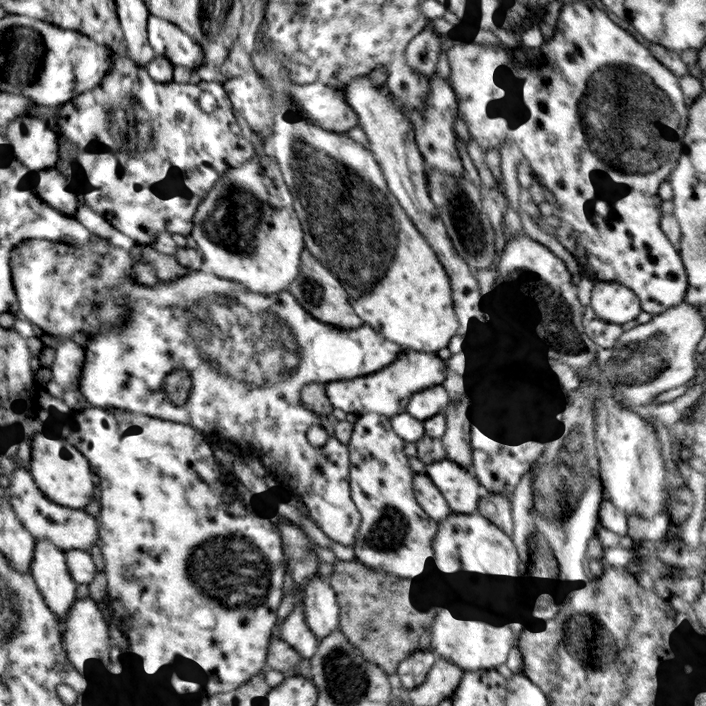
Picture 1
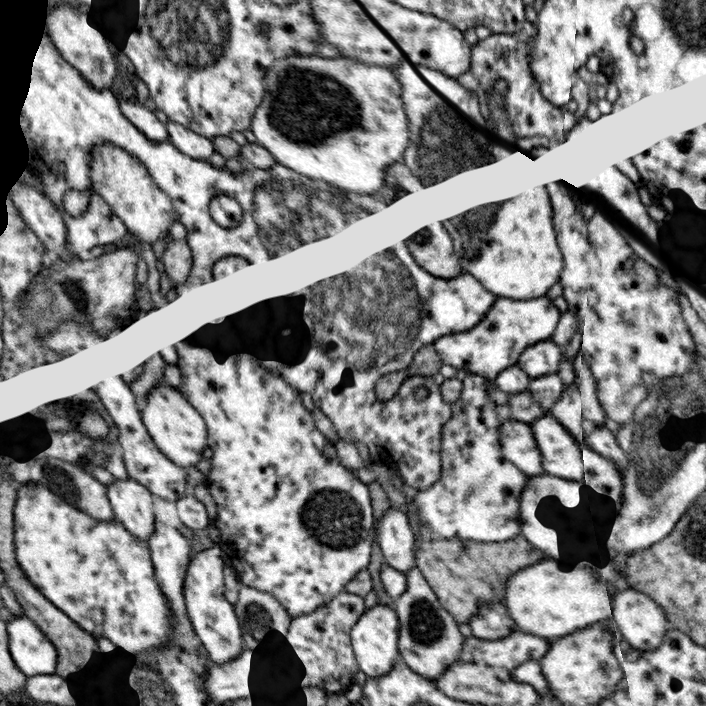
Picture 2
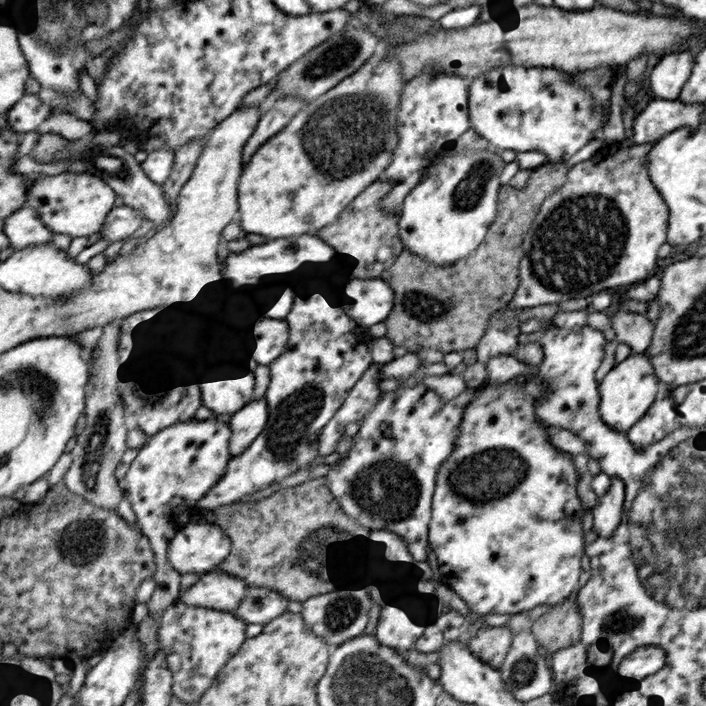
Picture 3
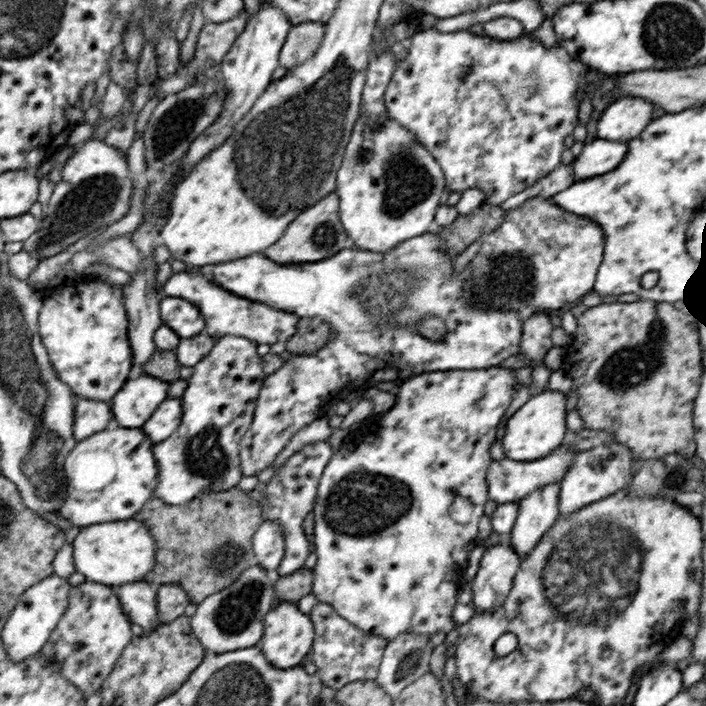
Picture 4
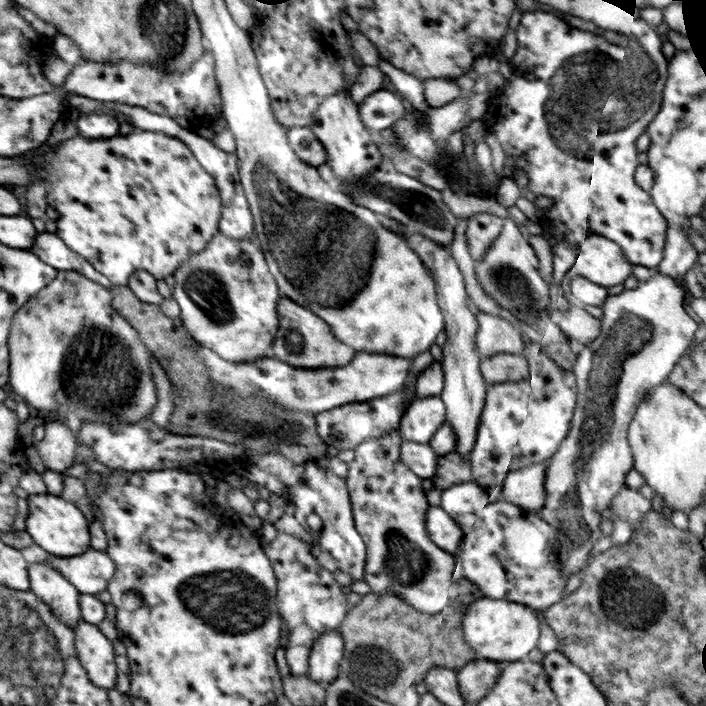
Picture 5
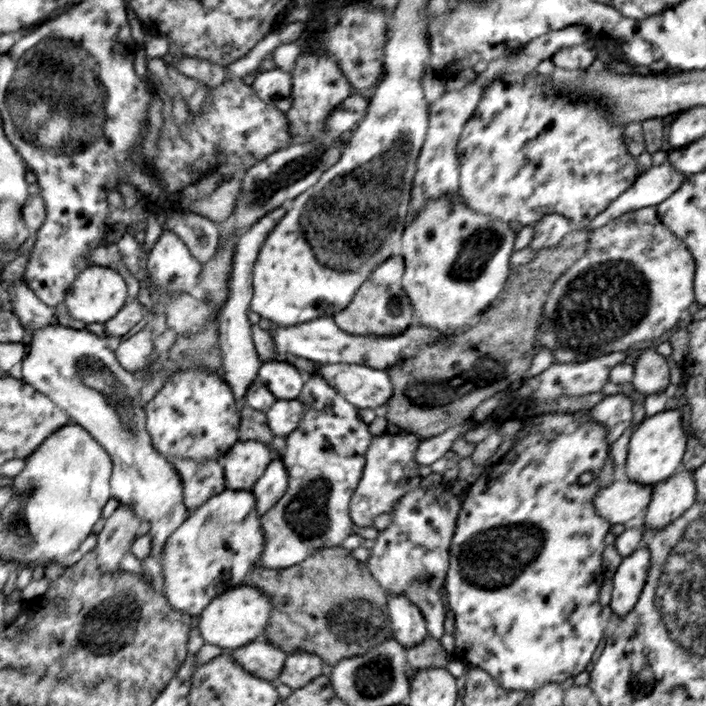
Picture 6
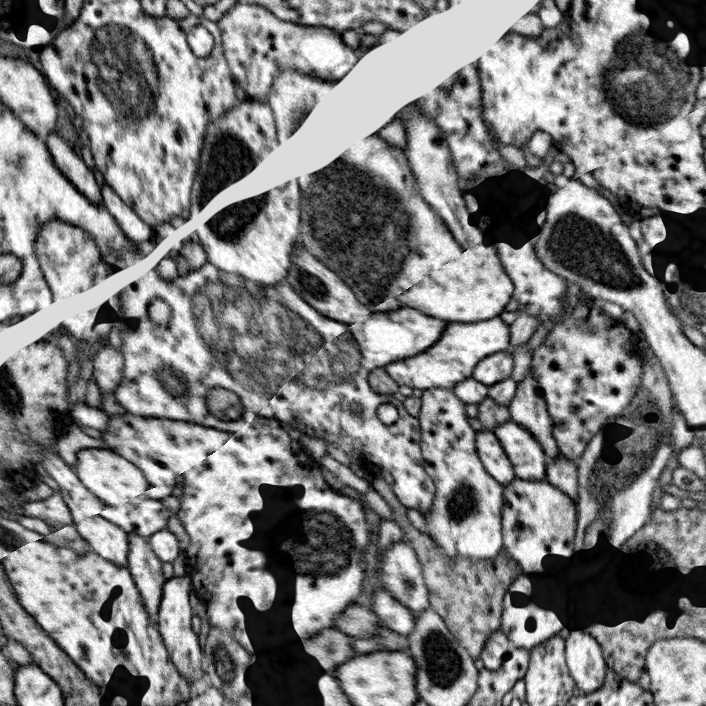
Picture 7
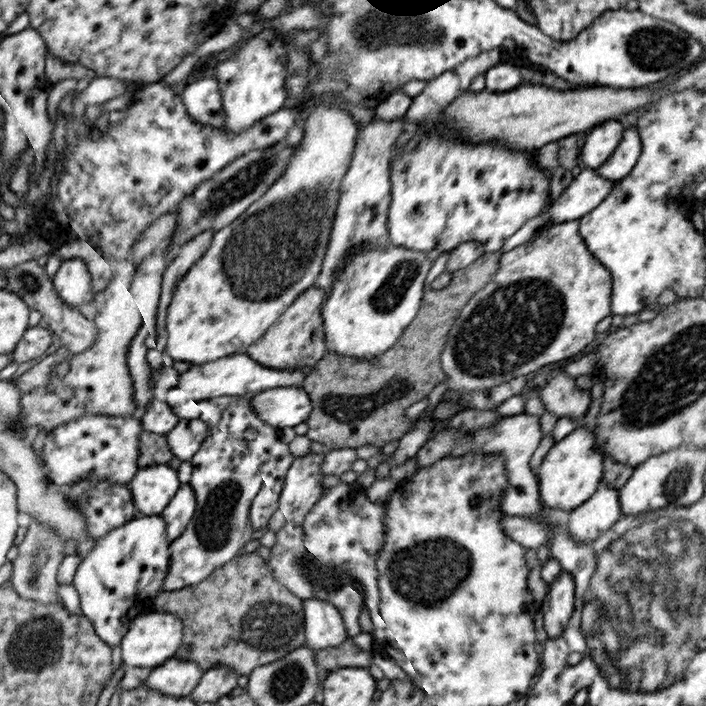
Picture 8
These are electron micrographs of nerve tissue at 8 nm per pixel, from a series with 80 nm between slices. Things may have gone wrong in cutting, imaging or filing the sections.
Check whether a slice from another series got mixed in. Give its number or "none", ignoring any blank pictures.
none

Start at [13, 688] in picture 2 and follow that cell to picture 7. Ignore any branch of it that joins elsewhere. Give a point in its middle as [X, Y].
[3, 674]

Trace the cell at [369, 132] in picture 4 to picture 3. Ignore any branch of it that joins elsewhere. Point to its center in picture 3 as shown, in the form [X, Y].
[446, 217]

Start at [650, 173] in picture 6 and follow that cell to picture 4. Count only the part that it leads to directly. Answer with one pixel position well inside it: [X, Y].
[561, 178]

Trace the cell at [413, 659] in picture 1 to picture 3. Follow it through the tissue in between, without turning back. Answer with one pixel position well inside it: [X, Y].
[260, 606]

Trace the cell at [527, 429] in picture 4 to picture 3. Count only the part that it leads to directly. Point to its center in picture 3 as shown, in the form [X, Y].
[625, 394]

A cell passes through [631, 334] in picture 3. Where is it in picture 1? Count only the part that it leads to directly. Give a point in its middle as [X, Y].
[68, 369]

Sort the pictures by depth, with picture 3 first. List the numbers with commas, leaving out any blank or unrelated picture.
3, 8, 6, 5, 4, 1, 7, 2

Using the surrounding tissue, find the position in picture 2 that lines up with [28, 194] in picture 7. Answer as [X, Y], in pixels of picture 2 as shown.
[88, 132]

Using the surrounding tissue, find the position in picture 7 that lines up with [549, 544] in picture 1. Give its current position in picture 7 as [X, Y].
[617, 494]

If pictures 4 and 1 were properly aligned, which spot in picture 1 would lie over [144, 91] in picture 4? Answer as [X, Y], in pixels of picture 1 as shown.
[494, 177]

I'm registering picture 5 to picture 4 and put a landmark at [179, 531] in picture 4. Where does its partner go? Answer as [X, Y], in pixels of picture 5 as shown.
[420, 639]

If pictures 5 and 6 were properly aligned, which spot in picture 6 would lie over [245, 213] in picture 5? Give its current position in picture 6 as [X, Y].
[425, 165]

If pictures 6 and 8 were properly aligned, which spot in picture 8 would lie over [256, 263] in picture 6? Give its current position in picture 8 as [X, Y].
[172, 308]

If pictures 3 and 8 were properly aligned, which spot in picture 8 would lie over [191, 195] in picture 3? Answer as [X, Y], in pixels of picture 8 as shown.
[105, 306]

